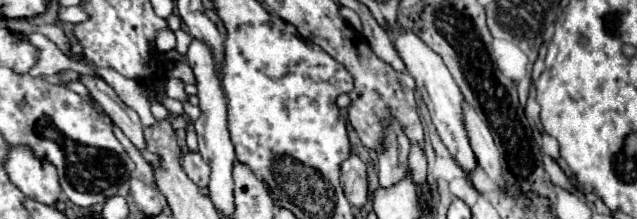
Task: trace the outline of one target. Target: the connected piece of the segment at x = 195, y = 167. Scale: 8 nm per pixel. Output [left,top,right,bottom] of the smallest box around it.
[182,152,208,188]

